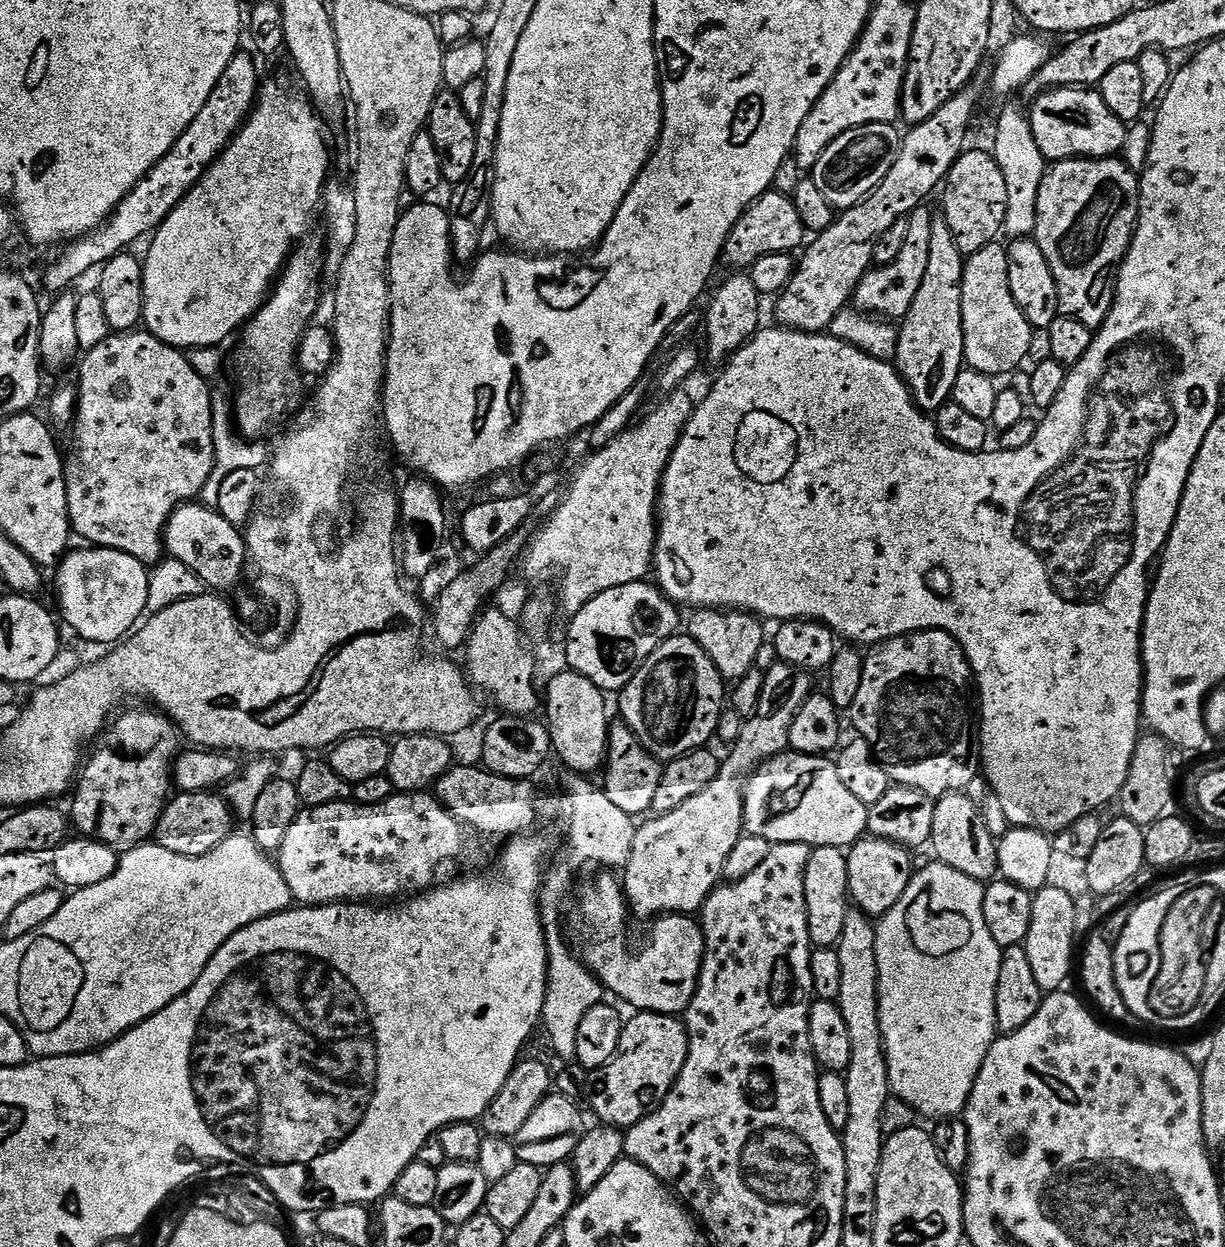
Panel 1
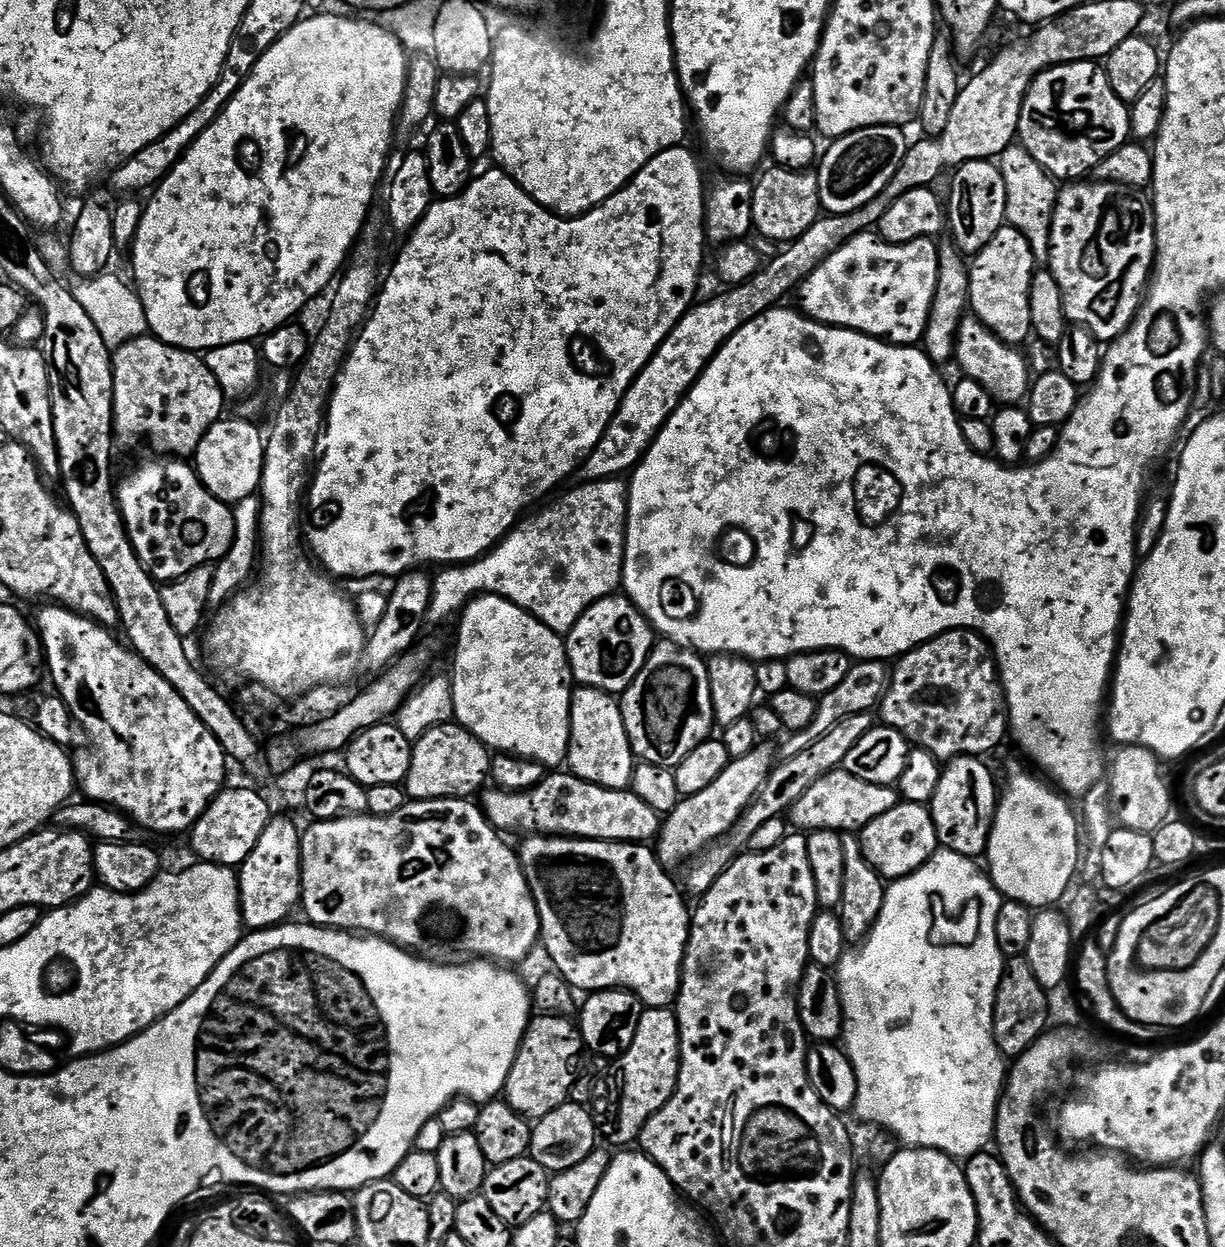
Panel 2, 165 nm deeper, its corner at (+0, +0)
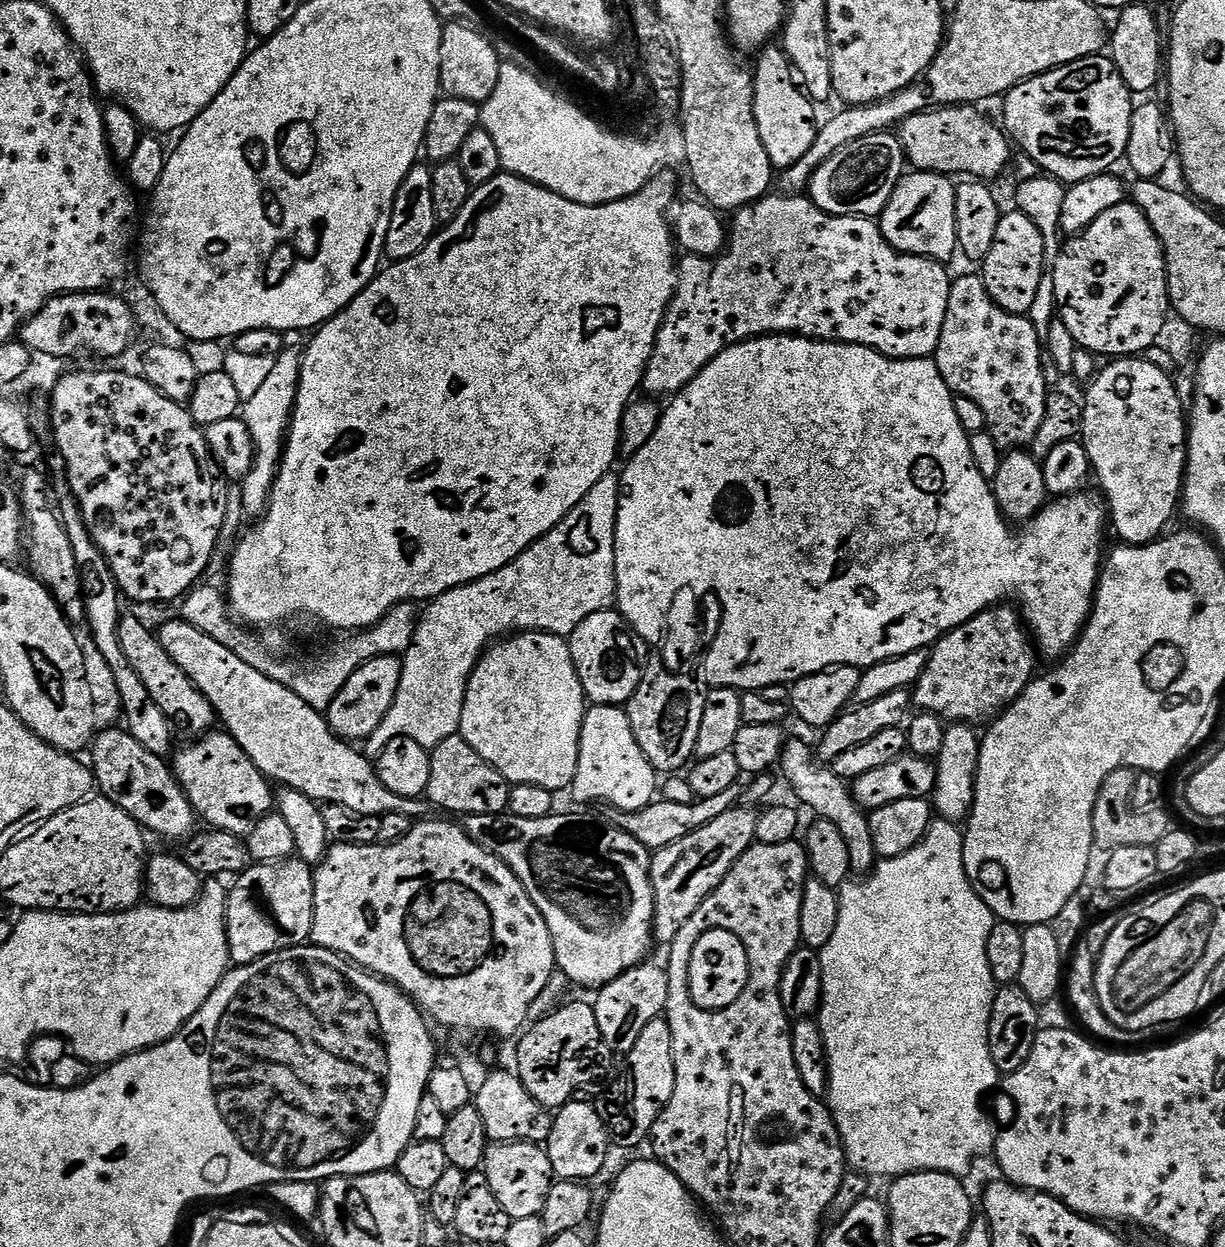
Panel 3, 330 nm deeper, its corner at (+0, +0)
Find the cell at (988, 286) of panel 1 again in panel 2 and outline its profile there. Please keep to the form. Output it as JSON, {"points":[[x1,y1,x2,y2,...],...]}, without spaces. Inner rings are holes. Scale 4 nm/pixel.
{"points":[[1009,226,1000,228,998,234,994,234,994,238,990,238,987,246,981,252,977,252,971,261,968,270,968,281,970,282,968,302,971,315,982,321,1002,342,1020,346,1023,345,1022,342,1027,336,1033,335,1032,319,1030,318,1030,286,1032,276,1036,271,1038,271,1038,265,1030,242,1016,228]]}

